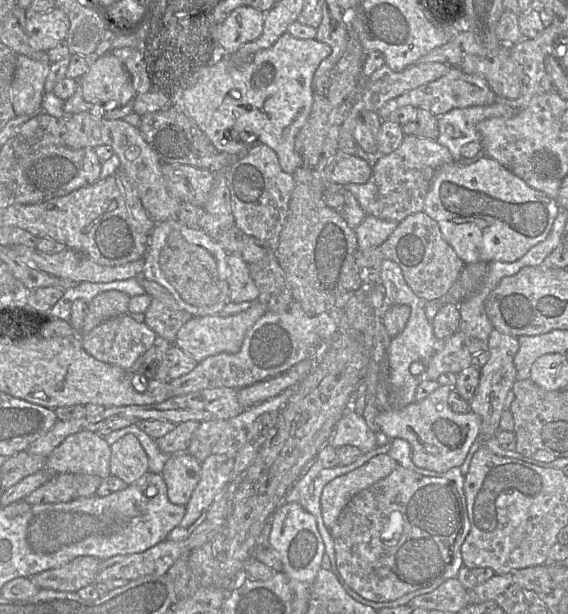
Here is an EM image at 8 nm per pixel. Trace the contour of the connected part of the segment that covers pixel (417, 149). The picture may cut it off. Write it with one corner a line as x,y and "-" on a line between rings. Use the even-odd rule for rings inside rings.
405,135
395,151
387,155
378,155
372,163
372,179
377,185
378,193
369,215
381,220
401,222
409,215
422,212
437,170
453,161
448,148
436,140

